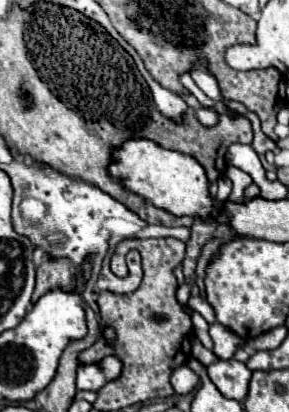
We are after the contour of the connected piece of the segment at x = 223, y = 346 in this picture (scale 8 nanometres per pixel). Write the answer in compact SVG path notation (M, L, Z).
M218 322L210 326L208 334L210 334L212 340L214 340L214 354L216 354L218 358L222 358L222 360L232 358L234 352L238 350L240 342L242 342L242 338L234 336L234 332L230 332L230 328L226 328L226 326L218 324Z

